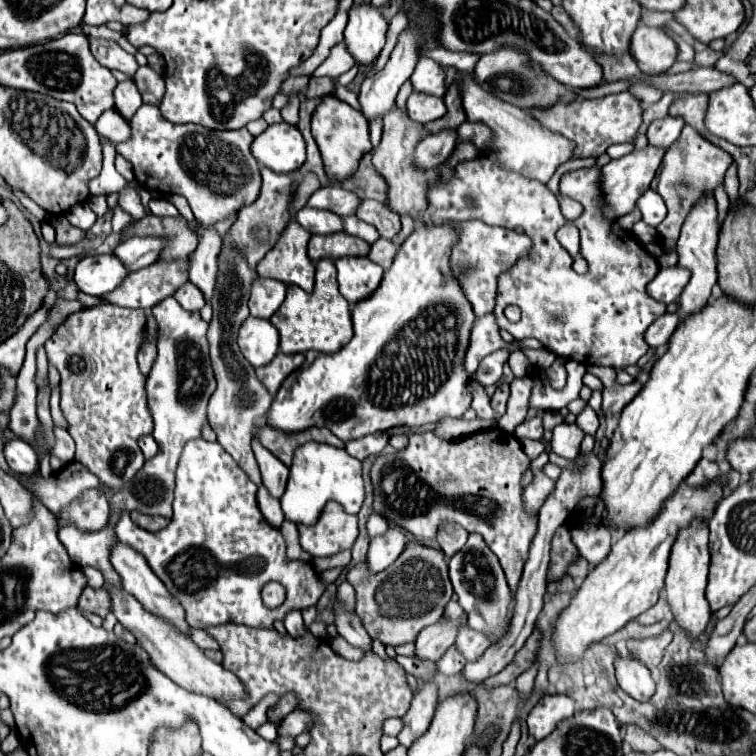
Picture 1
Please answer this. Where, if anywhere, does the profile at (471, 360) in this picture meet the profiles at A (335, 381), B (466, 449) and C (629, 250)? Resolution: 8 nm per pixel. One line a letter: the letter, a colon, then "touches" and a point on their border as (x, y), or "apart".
A: touches (465, 349)
B: apart
C: touches (533, 338)

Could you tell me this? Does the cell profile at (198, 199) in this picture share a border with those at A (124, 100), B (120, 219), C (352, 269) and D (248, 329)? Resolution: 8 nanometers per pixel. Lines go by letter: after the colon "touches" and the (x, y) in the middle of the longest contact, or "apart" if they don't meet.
A: touches (135, 113)
B: apart
C: apart
D: apart

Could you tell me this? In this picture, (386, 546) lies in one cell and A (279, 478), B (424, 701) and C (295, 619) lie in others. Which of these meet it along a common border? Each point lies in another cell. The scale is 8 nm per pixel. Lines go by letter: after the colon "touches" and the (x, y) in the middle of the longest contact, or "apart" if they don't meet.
A: apart
B: apart
C: apart

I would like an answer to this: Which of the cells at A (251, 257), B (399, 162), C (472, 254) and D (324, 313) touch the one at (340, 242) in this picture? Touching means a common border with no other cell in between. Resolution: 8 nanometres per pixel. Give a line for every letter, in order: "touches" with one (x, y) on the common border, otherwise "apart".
A: apart
B: apart
C: apart
D: touches (325, 256)

